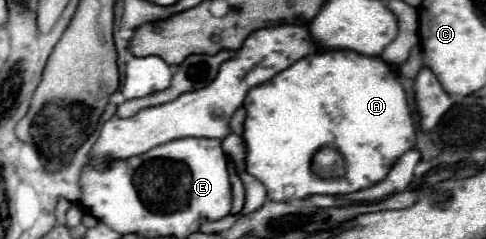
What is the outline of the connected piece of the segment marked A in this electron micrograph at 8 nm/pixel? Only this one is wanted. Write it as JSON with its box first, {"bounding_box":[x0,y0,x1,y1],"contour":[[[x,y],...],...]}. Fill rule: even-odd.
{"bounding_box":[243,51,415,201],"contour":[[[321,51],[311,53],[283,73],[275,75],[267,85],[259,85],[247,93],[247,119],[243,139],[247,143],[247,173],[263,181],[269,199],[285,201],[285,187],[293,187],[293,197],[305,195],[345,195],[375,185],[387,175],[387,165],[415,145],[413,119],[407,107],[405,91],[397,73],[379,57],[359,55],[355,51]],[[331,147],[345,159],[345,175],[323,179],[313,173],[311,163],[317,149]]]}

